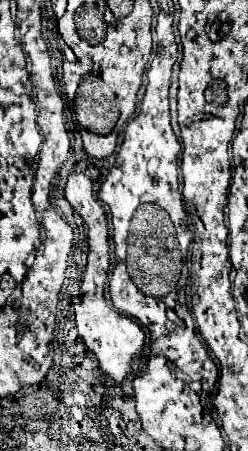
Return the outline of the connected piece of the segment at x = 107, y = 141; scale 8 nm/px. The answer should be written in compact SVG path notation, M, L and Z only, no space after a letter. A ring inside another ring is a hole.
M79 127L79 131L81 131L81 137L83 137L83 149L87 151L87 155L91 155L95 159L103 159L103 157L113 153L115 143L117 143L117 129L113 129L107 135L87 131L85 127Z

